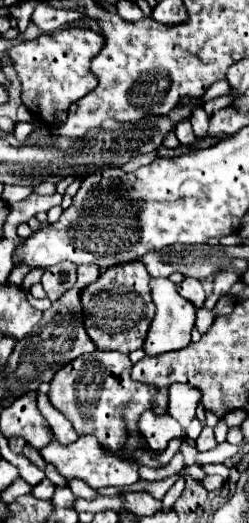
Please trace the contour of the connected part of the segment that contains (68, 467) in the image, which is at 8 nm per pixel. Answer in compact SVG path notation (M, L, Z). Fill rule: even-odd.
M79 436L77 442L73 444L59 444L57 438L53 438L43 450L39 450L43 460L47 464L53 464L61 476L65 476L67 480L77 478L83 480L85 484L89 484L91 488L103 488L103 486L129 486L135 484L139 480L139 466L123 456L105 452L105 448L99 446L99 442L95 440L95 436Z

